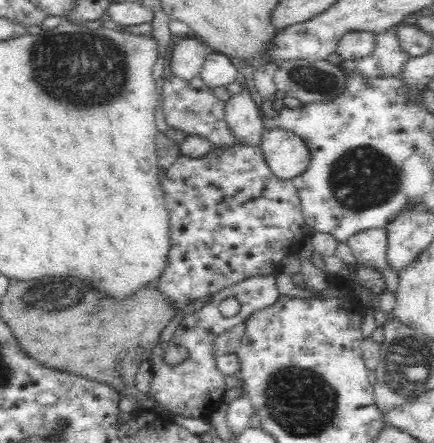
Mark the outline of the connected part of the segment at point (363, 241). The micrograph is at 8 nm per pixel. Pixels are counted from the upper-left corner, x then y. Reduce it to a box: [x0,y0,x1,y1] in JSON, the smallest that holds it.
[347,227,388,275]

